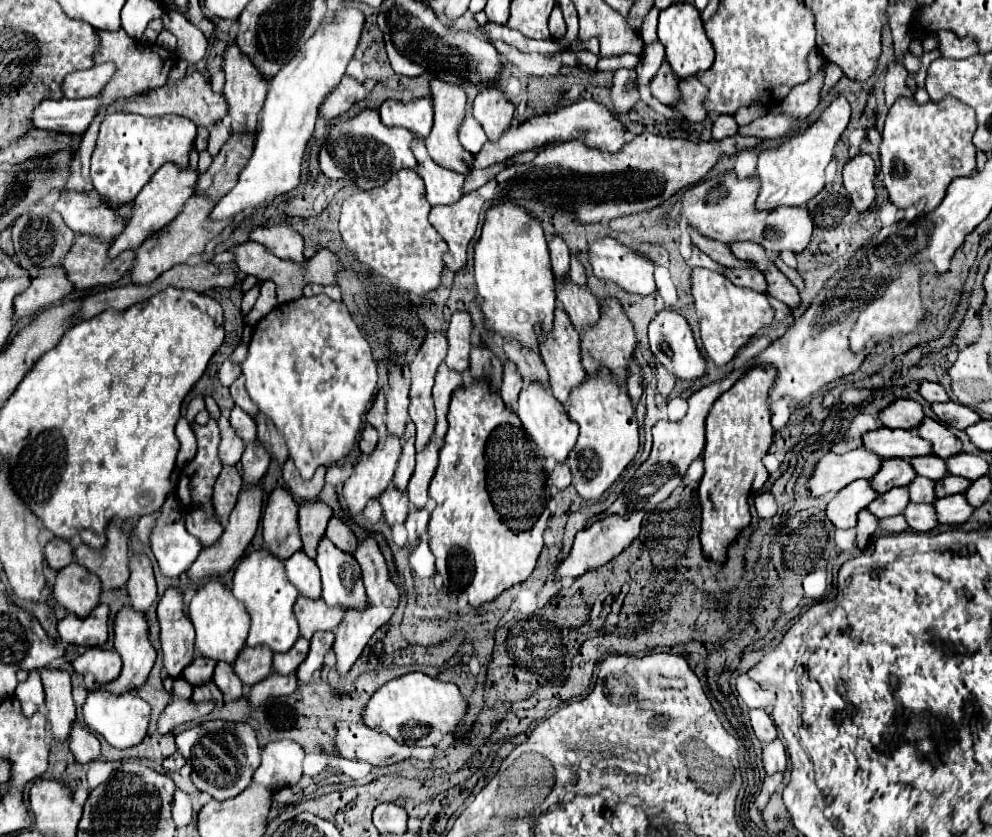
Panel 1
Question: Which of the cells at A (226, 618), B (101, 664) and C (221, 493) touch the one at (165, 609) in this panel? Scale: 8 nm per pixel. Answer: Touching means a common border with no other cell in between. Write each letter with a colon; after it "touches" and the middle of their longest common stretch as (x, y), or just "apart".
A: touches (194, 632)
B: apart
C: apart

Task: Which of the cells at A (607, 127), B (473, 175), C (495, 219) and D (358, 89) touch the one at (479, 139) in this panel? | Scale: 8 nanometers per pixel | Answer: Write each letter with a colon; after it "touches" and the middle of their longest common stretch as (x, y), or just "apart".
A: touches (481, 147)
B: apart
C: apart
D: apart

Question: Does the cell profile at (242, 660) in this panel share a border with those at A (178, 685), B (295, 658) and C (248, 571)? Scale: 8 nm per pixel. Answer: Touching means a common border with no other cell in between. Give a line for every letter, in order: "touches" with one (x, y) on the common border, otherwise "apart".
A: apart
B: touches (272, 662)
C: touches (261, 644)

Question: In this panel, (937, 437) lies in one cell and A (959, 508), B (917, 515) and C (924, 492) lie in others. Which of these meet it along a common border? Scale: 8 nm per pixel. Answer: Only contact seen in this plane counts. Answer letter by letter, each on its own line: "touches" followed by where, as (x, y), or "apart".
A: apart
B: apart
C: apart

